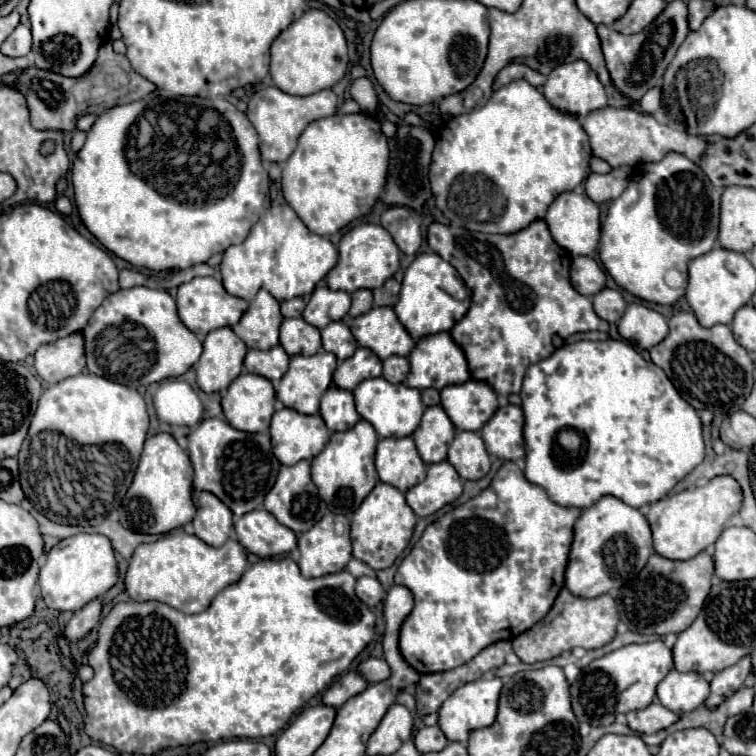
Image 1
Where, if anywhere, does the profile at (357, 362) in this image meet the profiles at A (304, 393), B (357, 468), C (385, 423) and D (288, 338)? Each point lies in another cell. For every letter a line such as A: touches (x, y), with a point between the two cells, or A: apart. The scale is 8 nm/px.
A: touches (332, 373)
B: apart
C: touches (366, 379)
D: apart

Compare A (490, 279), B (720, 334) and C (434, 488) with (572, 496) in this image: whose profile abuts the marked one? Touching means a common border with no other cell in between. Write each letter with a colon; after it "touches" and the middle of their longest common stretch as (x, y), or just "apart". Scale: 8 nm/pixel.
A: touches (532, 364)
B: touches (674, 386)
C: apart

